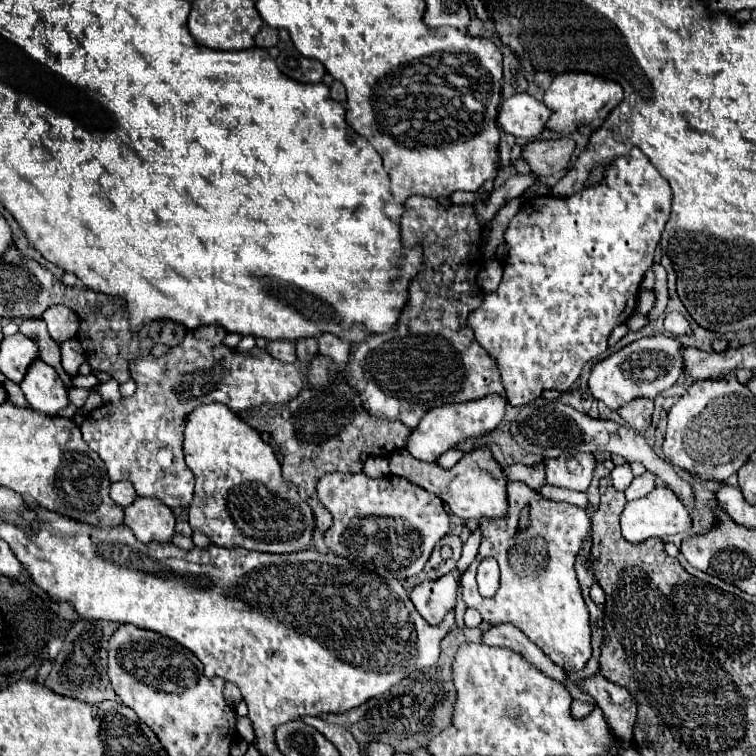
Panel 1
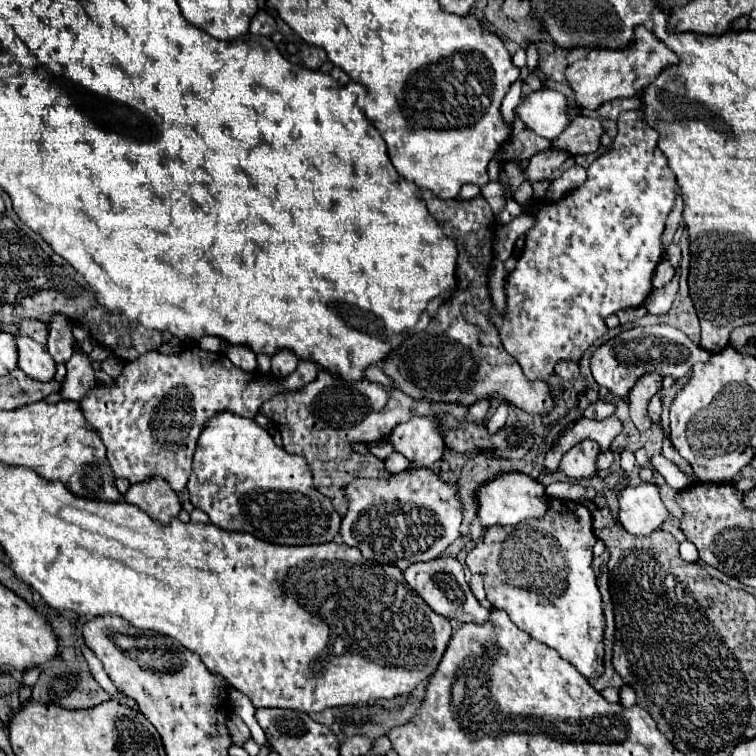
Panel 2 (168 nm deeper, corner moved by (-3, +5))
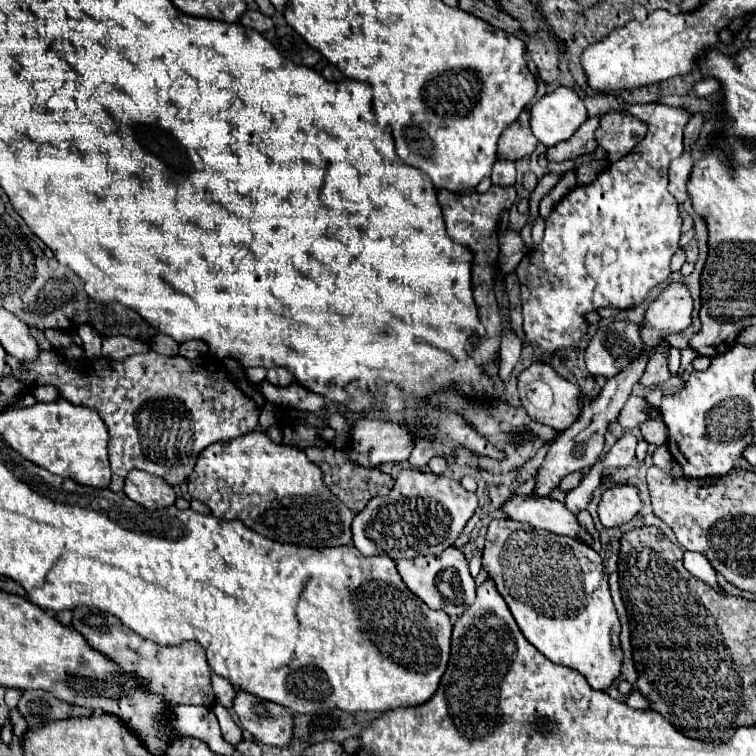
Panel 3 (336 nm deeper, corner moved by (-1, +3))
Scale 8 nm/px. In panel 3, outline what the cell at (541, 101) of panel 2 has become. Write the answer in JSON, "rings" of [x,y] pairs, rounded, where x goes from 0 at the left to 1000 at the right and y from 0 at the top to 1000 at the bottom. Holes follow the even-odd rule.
{"rings":[[[739,114],[702,140],[702,172],[721,193],[734,193],[755,183],[755,177],[776,159],[771,132],[758,116]]]}

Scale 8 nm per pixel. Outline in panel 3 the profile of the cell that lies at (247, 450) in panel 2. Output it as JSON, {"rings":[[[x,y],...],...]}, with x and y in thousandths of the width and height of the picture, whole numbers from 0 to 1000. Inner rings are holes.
{"rings":[[[335,569],[324,577],[303,582],[300,593],[271,593],[263,601],[263,608],[247,640],[253,659],[274,667],[284,685],[319,688],[327,698],[356,714],[414,725],[454,722],[464,717],[462,696],[467,688],[467,677],[462,677],[462,672],[456,672],[448,659],[427,640],[425,622],[411,608],[406,608],[401,595],[390,590],[364,587],[345,569]]]}

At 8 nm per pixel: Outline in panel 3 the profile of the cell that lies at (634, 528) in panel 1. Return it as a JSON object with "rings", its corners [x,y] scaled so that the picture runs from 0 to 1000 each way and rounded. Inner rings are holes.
{"rings":[[[824,640],[803,648],[792,664],[792,688],[800,698],[813,698],[835,690],[851,672],[845,646]]]}

